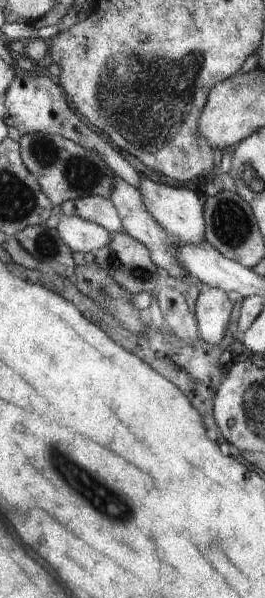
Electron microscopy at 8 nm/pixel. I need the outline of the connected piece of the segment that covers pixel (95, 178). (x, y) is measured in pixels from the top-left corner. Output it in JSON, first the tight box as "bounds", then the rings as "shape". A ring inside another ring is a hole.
{"bounds":[19,133,116,206],"shape":[[[49,133],[22,135],[19,144],[22,145],[23,164],[37,177],[52,205],[59,206],[67,200],[84,196],[99,195],[107,199],[111,196],[116,174],[105,164],[99,152],[87,150],[67,137]]]}

